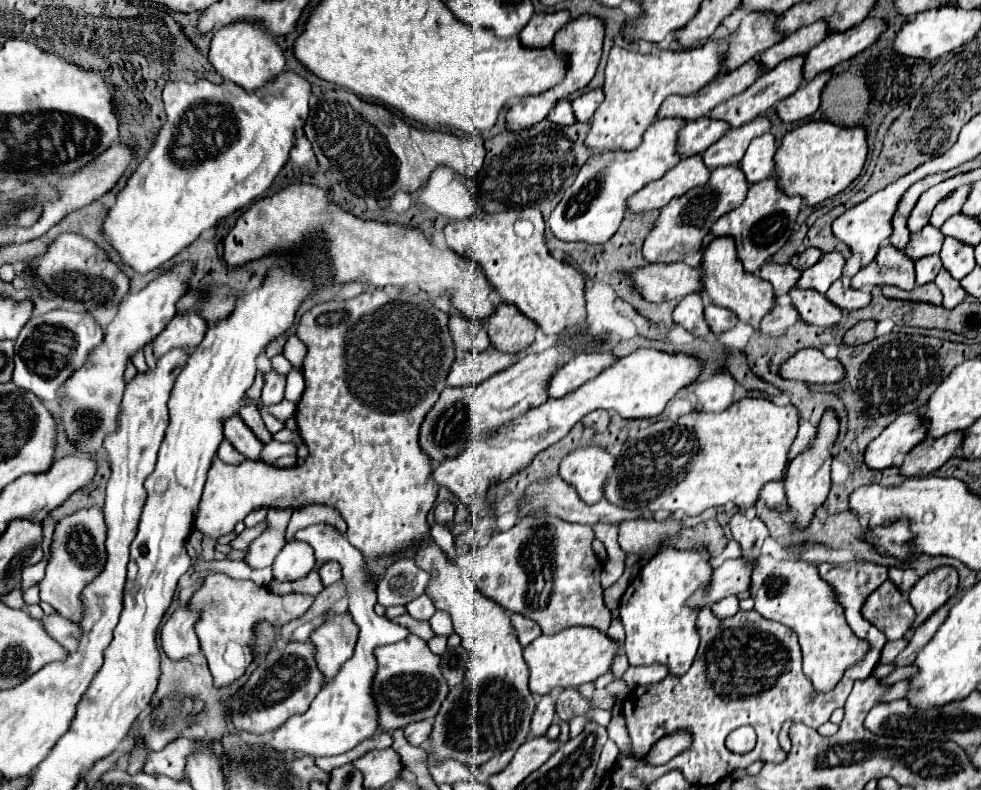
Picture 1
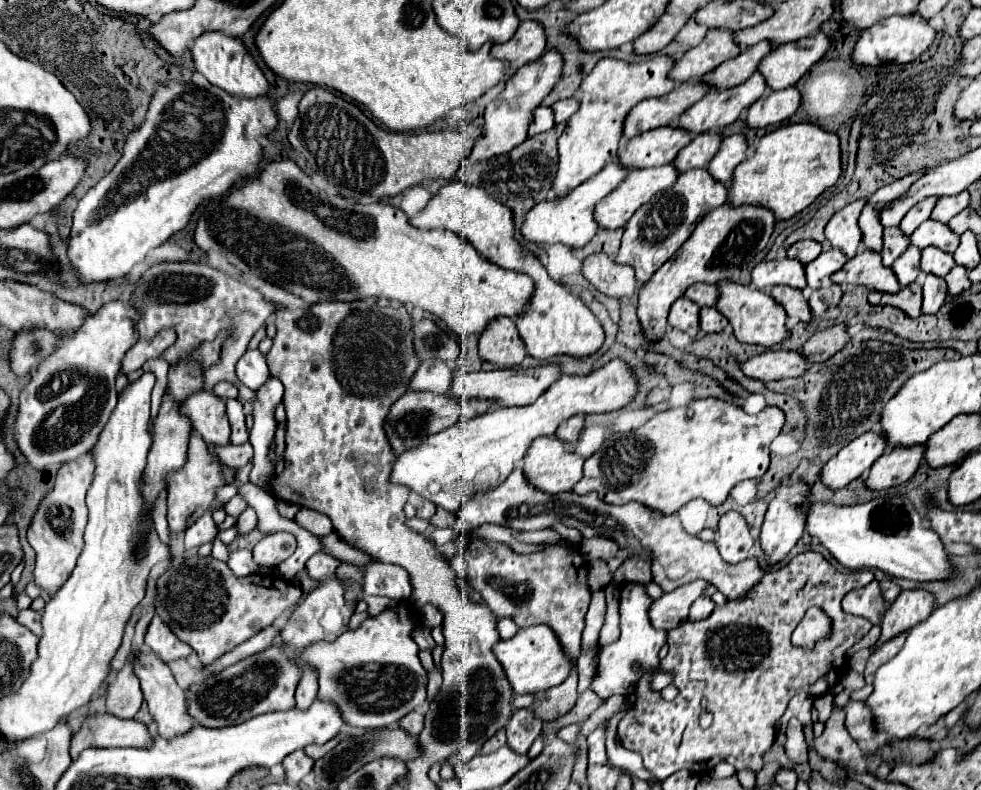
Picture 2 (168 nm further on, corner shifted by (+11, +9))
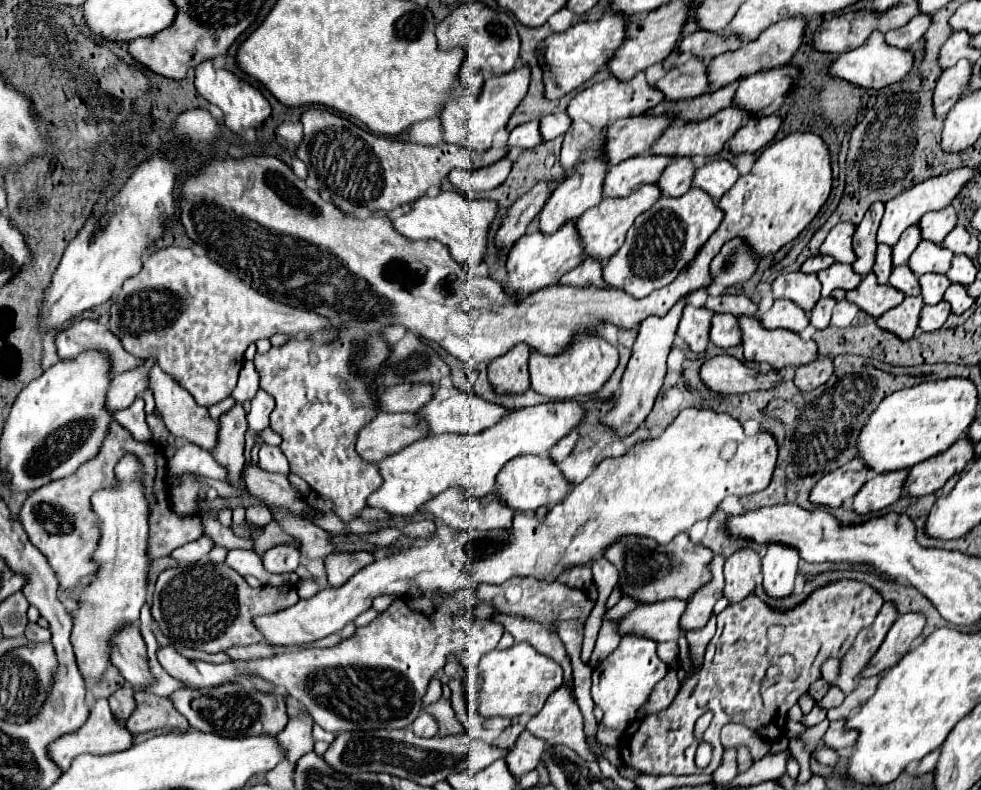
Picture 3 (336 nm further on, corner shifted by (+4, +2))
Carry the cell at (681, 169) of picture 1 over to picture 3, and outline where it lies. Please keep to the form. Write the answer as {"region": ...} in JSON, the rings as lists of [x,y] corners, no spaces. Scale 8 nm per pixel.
{"region":[[[643,185],[635,193],[631,193],[629,197],[623,197],[623,199],[605,197],[597,207],[593,207],[591,211],[585,211],[581,215],[581,219],[575,221],[575,229],[577,229],[577,235],[579,235],[581,243],[583,243],[585,255],[595,259],[595,261],[605,261],[611,255],[615,255],[615,251],[619,251],[619,247],[623,245],[625,233],[633,225],[633,221],[643,211],[647,211],[659,197],[661,195],[659,195],[659,189],[655,185]]]}

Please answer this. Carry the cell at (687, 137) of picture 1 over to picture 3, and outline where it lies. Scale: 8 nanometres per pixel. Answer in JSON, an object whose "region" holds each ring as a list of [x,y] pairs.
{"region":[[[639,155],[609,167],[607,179],[603,179],[603,197],[627,197],[631,191],[637,191],[647,183],[655,183],[669,163],[669,157]]]}

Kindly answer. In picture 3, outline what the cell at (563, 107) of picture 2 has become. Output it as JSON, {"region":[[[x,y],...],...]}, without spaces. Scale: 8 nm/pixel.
{"region":[[[555,113],[555,115],[545,115],[543,119],[539,119],[539,125],[541,125],[539,131],[543,135],[543,141],[551,141],[569,129],[571,119],[565,113]]]}

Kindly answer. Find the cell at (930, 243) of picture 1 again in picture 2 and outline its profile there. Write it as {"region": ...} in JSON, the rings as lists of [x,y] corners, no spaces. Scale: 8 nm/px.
{"region":[[[898,226],[884,228],[884,248],[882,248],[882,262],[884,266],[892,266],[894,260],[908,248],[908,236],[898,230]]]}

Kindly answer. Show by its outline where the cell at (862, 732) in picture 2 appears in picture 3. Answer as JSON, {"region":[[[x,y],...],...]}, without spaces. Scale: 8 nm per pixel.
{"region":[[[833,721],[827,729],[827,733],[823,735],[823,745],[825,747],[831,747],[831,749],[841,749],[841,747],[849,747],[855,743],[855,737],[857,737],[857,731],[847,731],[845,729],[845,721]]]}

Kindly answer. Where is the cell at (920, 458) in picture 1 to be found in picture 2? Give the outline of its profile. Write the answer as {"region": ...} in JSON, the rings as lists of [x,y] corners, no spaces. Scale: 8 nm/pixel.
{"region":[[[924,444],[922,448],[890,448],[886,450],[870,468],[866,476],[866,484],[872,490],[882,490],[890,486],[898,486],[910,480],[920,462],[924,460]]]}

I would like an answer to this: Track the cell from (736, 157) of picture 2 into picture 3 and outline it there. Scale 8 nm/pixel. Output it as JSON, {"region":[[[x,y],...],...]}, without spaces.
{"region":[[[713,159],[695,171],[695,181],[691,183],[691,189],[701,189],[717,201],[731,189],[737,177],[739,175],[733,163]]]}

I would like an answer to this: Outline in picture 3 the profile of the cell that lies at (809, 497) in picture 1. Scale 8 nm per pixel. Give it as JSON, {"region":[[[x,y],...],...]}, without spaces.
{"region":[[[773,543],[763,557],[763,589],[773,599],[783,599],[793,593],[799,553],[793,547]]]}

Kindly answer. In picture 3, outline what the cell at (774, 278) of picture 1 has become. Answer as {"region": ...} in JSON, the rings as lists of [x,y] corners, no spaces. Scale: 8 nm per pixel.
{"region":[[[803,271],[783,273],[773,281],[773,297],[789,299],[789,301],[797,303],[805,313],[809,313],[821,297],[819,279],[815,273],[811,273],[811,275],[807,275]]]}

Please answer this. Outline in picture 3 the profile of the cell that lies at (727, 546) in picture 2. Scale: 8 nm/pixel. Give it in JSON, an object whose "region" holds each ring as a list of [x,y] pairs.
{"region":[[[739,549],[725,561],[725,591],[729,603],[739,603],[757,587],[761,557],[753,549]]]}

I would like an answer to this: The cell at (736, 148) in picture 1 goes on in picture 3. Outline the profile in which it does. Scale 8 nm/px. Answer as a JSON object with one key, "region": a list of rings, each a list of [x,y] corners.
{"region":[[[689,157],[673,159],[663,171],[663,177],[659,177],[657,181],[661,197],[679,197],[687,193],[691,187],[693,173],[695,173],[695,167]]]}

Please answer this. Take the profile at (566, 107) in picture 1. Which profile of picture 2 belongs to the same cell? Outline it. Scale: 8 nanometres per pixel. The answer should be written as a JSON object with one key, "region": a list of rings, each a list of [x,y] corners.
{"region":[[[538,106],[534,110],[534,120],[530,124],[530,136],[538,134],[538,132],[546,132],[554,126],[554,116],[552,116],[552,108],[550,106]]]}

